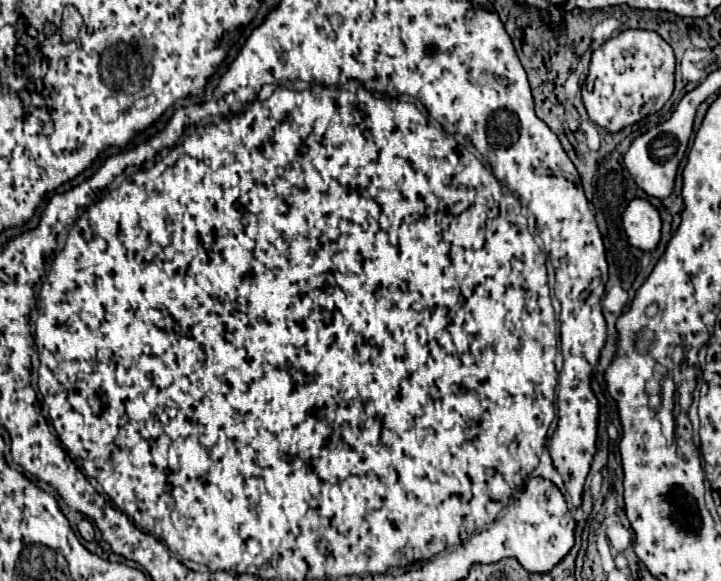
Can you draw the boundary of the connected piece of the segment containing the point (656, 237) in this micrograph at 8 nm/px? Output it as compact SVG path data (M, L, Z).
M634 199L626 211L624 211L624 229L628 235L628 241L642 249L642 251L650 251L656 249L658 241L660 241L660 215L658 211L644 199Z

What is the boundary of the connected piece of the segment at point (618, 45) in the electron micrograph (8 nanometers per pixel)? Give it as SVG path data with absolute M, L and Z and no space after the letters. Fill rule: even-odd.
M628 29L612 37L592 53L590 73L582 85L582 101L588 117L606 131L616 133L658 113L674 91L674 69L674 51L658 33Z

